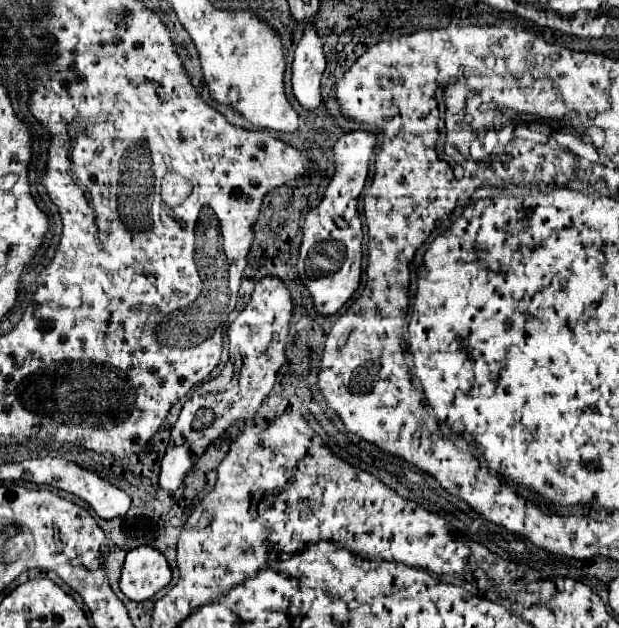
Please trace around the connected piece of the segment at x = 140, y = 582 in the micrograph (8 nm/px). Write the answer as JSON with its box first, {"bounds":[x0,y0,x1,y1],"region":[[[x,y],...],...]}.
{"bounds":[119,546,171,600],"region":[[[137,546],[127,552],[119,586],[129,600],[147,600],[169,582],[171,568],[159,550],[151,546]]]}

